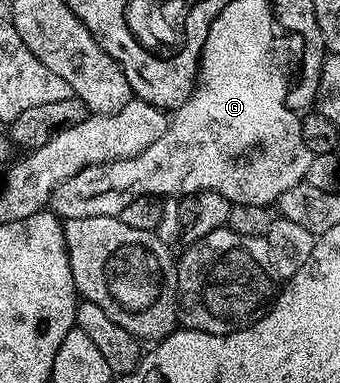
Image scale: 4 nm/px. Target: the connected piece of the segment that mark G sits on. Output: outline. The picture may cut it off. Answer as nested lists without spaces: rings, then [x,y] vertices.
[[[215,31],[215,35],[211,35],[210,43],[207,44],[207,67],[211,67],[211,71],[207,71],[207,79],[203,79],[203,87],[198,87],[199,93],[195,95],[192,102],[187,102],[188,107],[184,107],[182,114],[173,115],[167,124],[166,133],[157,141],[153,141],[153,145],[149,145],[149,149],[141,149],[141,153],[137,153],[135,157],[109,161],[101,165],[89,165],[85,169],[81,169],[81,173],[69,177],[69,181],[61,181],[61,185],[57,185],[51,198],[50,210],[63,221],[77,217],[118,216],[121,209],[125,209],[125,205],[129,205],[129,201],[137,201],[137,197],[145,197],[146,195],[152,197],[194,197],[201,191],[221,193],[233,205],[240,203],[241,205],[261,205],[270,208],[286,190],[304,182],[311,164],[312,154],[305,145],[305,137],[301,137],[303,120],[289,106],[288,87],[285,79],[279,79],[279,71],[275,71],[275,67],[271,67],[271,79],[267,79],[267,83],[263,83],[263,79],[219,79],[219,75],[215,75],[215,67],[219,67],[219,71],[227,71],[227,51],[231,51],[231,55],[235,55],[235,43],[231,43],[231,39],[227,39],[227,47],[223,47],[223,39],[219,39],[219,31]]]

